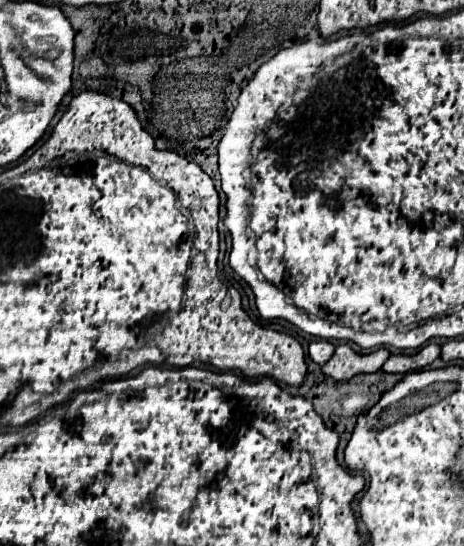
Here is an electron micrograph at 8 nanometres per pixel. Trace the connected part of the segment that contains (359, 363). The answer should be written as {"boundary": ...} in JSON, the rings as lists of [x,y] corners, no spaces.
{"boundary":[[[340,344],[334,356],[322,366],[322,372],[334,380],[350,380],[356,374],[372,374],[382,368],[390,352],[386,348],[374,350],[370,354],[358,354],[348,344]]]}

